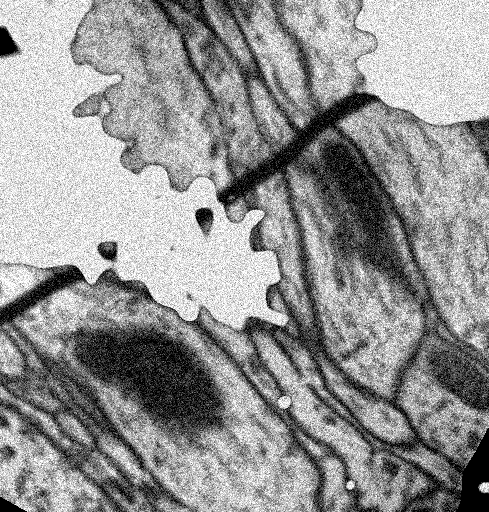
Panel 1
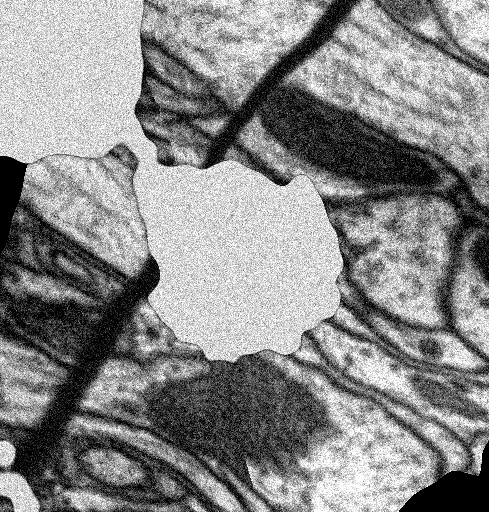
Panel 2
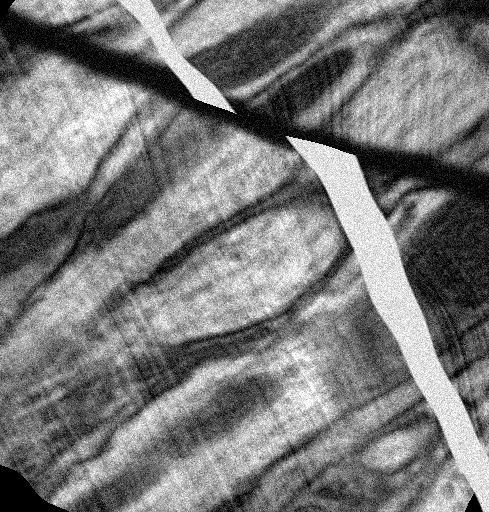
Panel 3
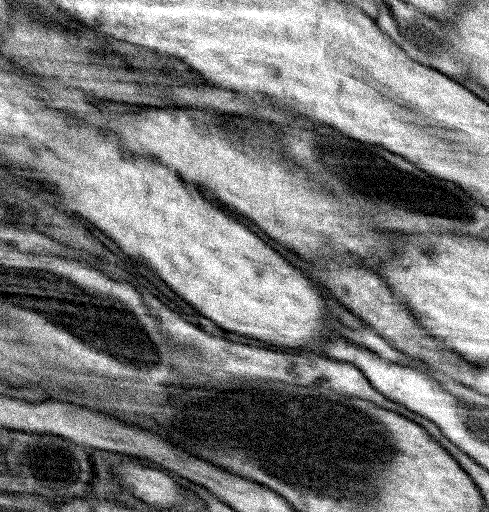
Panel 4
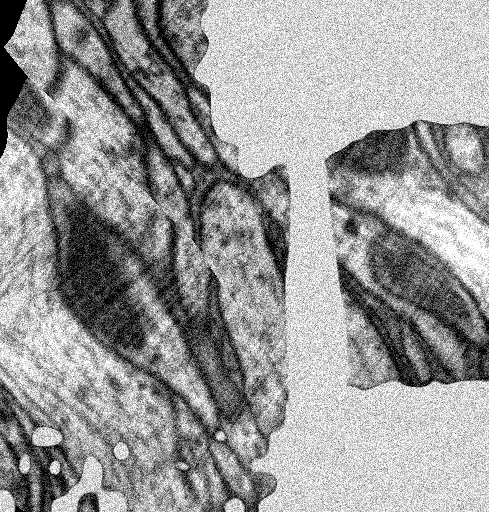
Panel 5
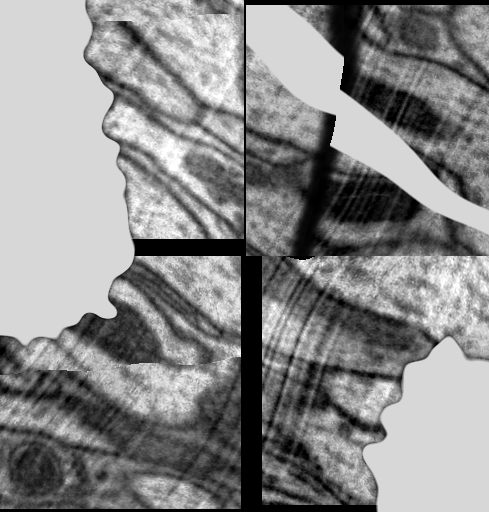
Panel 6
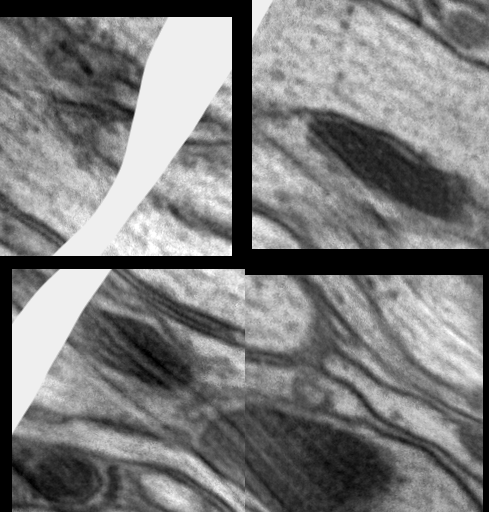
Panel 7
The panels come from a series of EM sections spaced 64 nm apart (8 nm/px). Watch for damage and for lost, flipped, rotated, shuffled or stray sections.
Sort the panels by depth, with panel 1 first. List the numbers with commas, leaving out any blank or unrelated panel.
1, 5, 2, 7, 4, 6, 3

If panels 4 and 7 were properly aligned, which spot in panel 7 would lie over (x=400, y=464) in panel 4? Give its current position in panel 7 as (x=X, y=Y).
(x=408, y=491)

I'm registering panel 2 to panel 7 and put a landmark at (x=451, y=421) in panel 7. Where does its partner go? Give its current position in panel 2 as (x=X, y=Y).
(x=403, y=368)

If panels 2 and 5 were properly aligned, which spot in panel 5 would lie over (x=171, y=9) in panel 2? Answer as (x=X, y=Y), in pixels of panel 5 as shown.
(x=170, y=504)

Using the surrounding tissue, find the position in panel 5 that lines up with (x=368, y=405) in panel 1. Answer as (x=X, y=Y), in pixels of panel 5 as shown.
(x=100, y=77)

